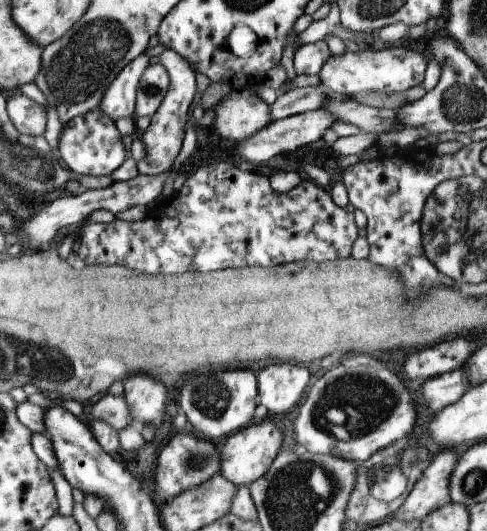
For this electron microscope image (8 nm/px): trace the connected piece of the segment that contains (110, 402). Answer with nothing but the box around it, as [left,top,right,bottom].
[90,392,131,430]

